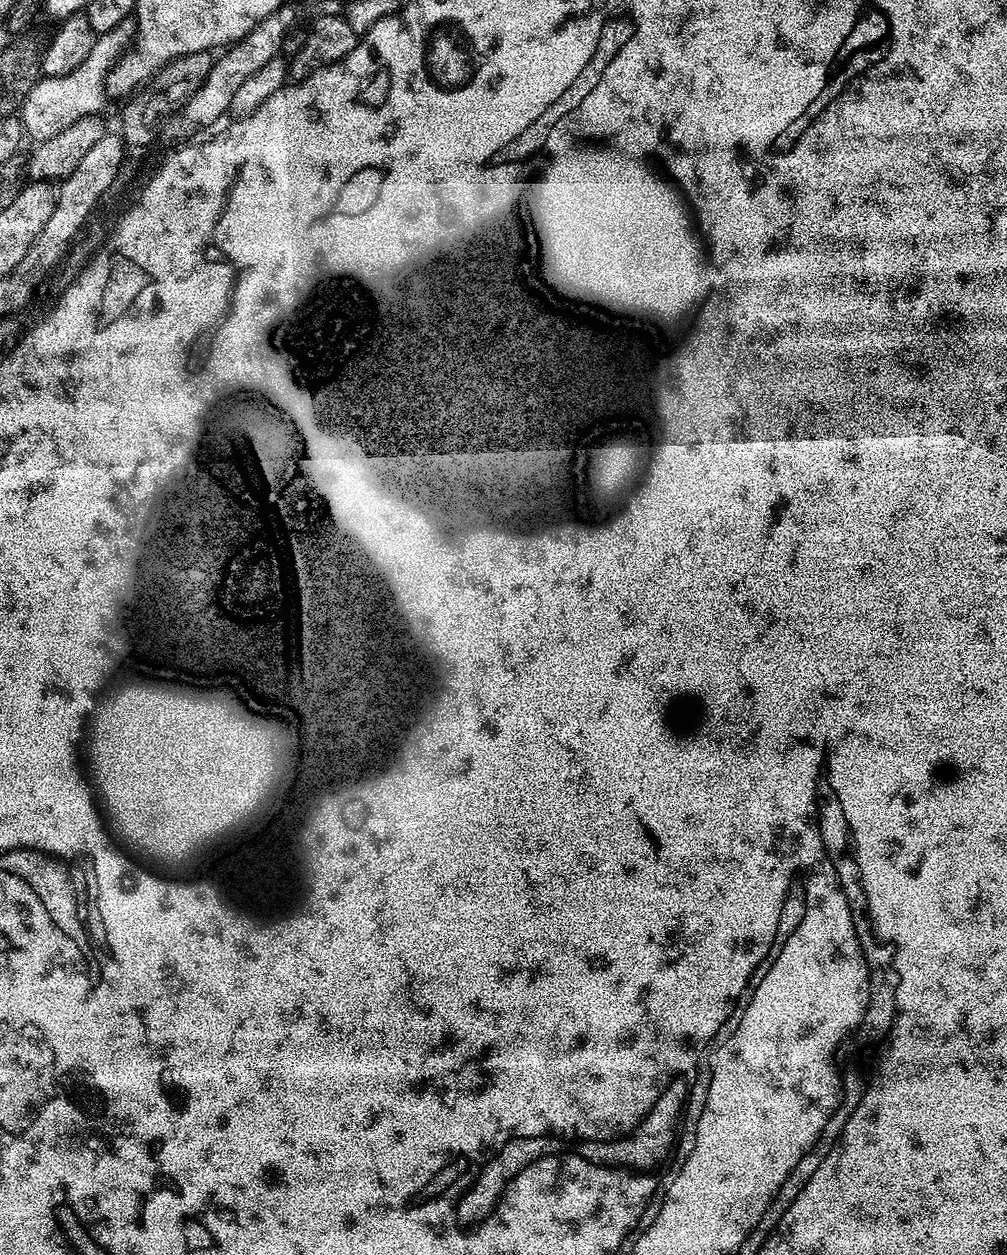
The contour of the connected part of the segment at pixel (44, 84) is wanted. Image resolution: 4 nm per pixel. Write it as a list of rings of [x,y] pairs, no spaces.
[[[126,19],[118,26],[114,26],[114,30],[97,35],[94,50],[86,54],[86,62],[82,62],[78,70],[70,70],[70,74],[61,76],[44,76],[37,79],[18,109],[18,117],[23,124],[27,139],[39,142],[53,138],[54,134],[61,133],[79,119],[97,115],[100,112],[99,108],[104,104],[104,78],[112,63],[114,66],[123,55],[124,46],[127,43],[129,45],[133,38],[133,21]]]

